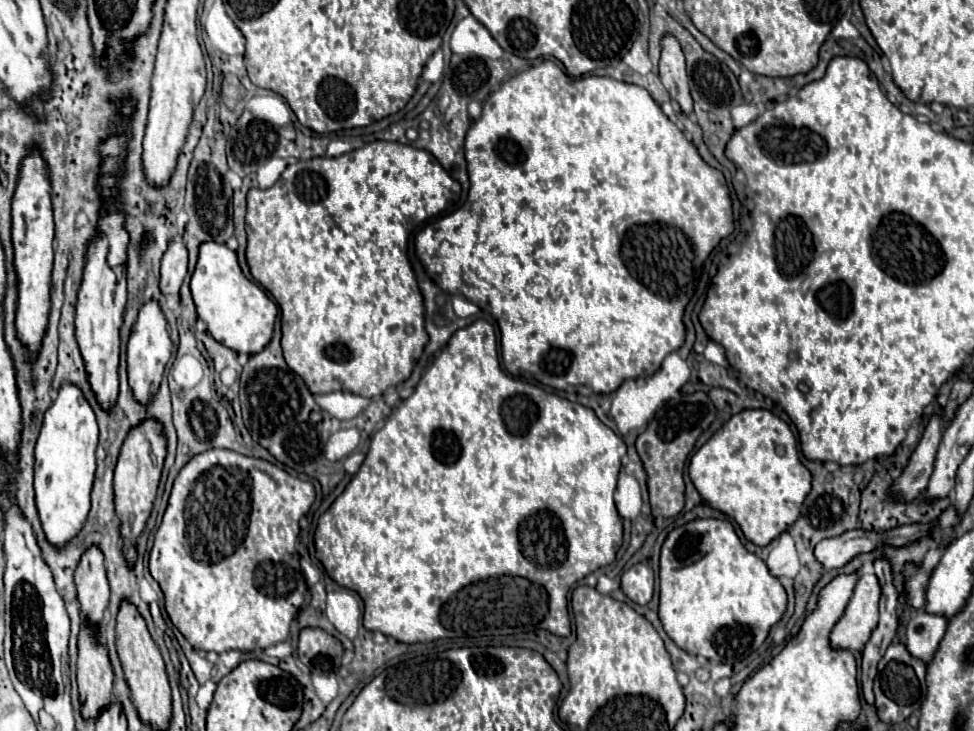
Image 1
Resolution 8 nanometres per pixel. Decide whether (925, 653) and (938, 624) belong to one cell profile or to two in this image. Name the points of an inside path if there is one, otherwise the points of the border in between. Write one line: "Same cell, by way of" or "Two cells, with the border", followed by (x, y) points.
Same cell, by way of (927, 650)

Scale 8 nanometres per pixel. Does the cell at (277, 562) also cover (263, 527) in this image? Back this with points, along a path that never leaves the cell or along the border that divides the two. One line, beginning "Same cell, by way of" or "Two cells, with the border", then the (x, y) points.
Same cell, by way of (273, 554)

